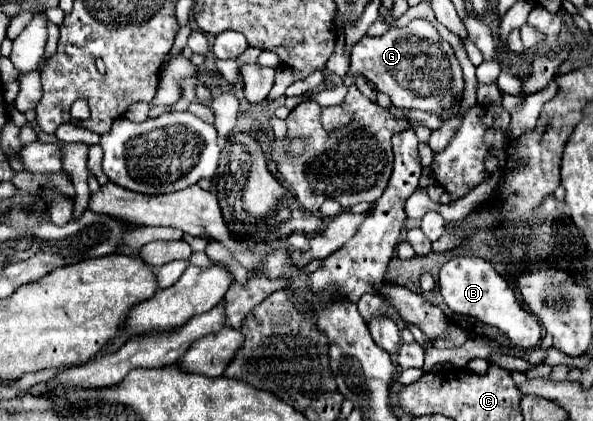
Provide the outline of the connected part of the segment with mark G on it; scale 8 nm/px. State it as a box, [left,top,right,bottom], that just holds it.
[349,19,463,115]

